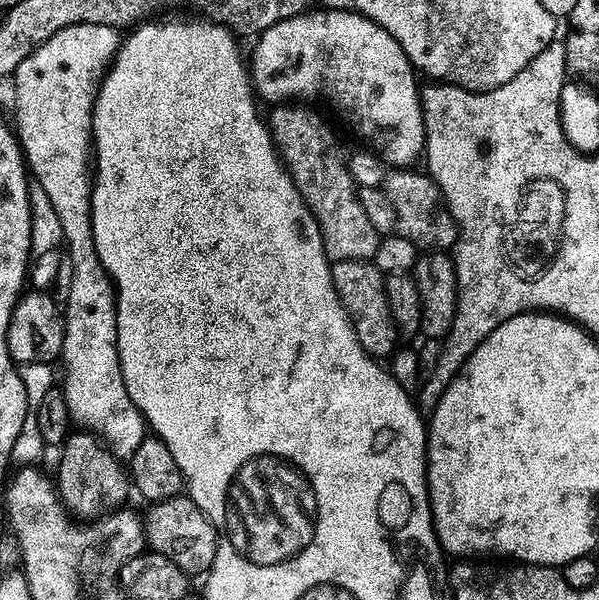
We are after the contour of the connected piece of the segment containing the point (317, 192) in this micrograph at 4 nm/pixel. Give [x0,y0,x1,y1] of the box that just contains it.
[269,105,381,260]

